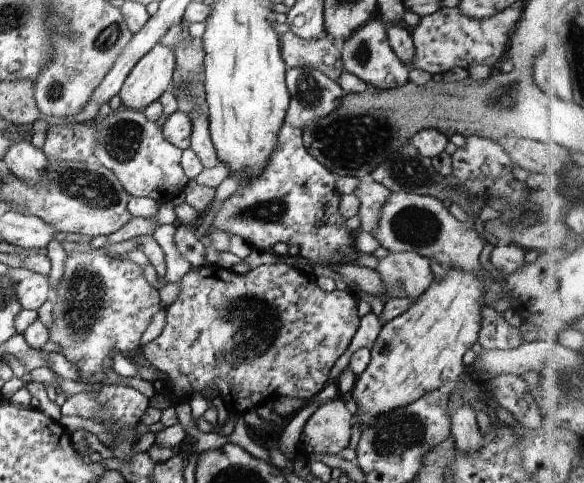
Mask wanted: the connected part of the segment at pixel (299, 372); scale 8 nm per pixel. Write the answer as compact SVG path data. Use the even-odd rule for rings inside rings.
M215 263L191 267L179 280L181 293L167 307L163 332L140 350L152 366L166 375L167 387L161 395L175 405L189 400L192 394L201 393L210 407L213 399L207 398L204 391L209 385L214 389L215 397L227 400L225 406L229 411L232 411L232 404L238 404L241 415L281 396L313 399L325 387L335 361L349 347L364 312L353 290L335 288L326 292L315 283L315 279L315 276L307 277L295 267L283 263L263 264L242 275ZM239 392L241 397L237 399Z

